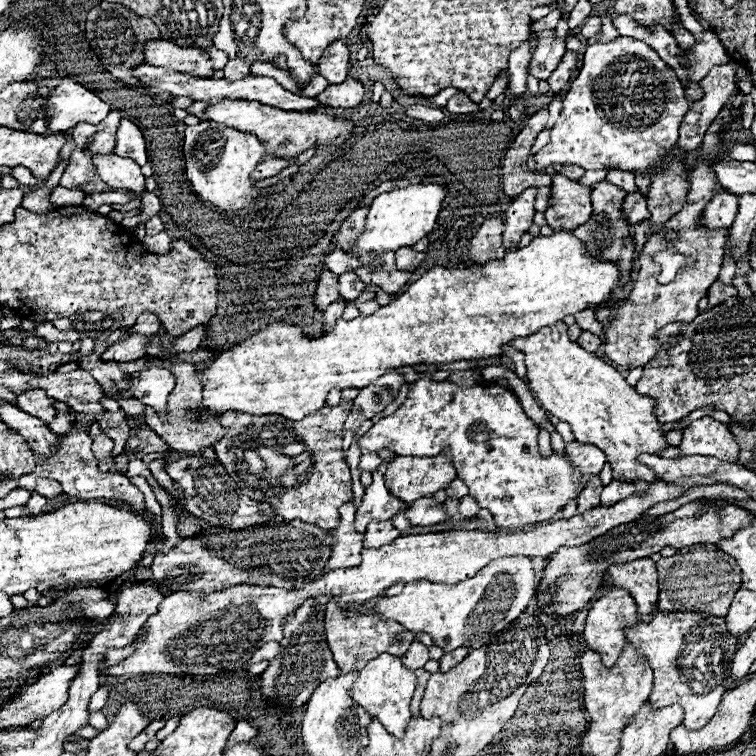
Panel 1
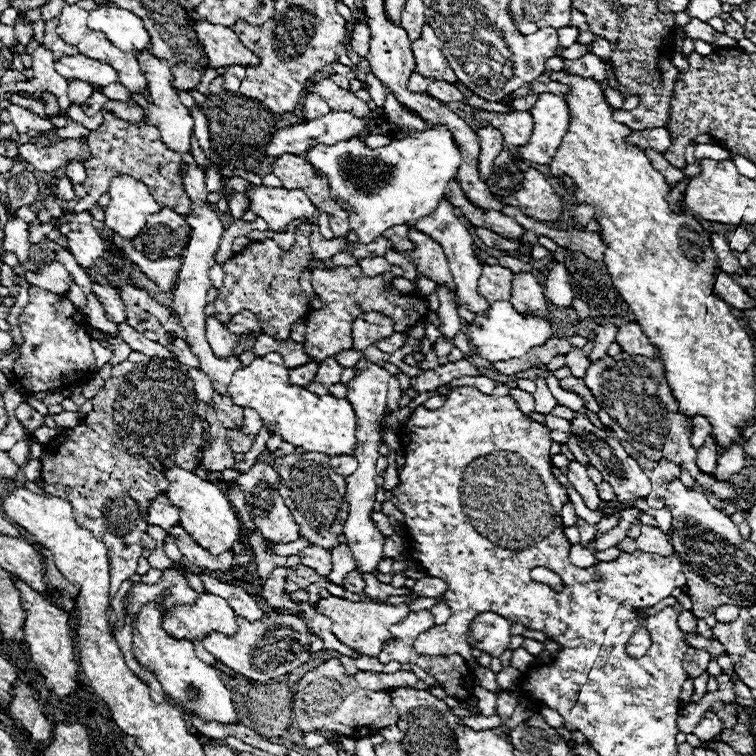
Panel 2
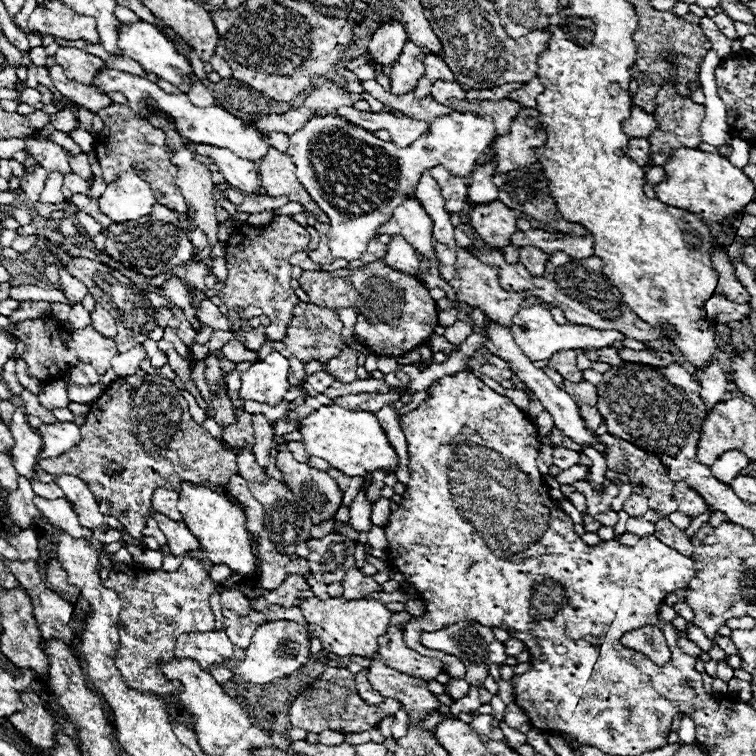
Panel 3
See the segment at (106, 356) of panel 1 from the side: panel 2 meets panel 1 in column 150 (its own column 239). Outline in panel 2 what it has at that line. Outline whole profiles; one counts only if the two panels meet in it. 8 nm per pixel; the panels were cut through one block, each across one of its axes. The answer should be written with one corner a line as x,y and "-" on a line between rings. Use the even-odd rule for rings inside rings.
214,316
206,318
206,336
208,336
208,342
210,342
210,346
212,346
214,352
216,350
224,350
224,352
216,352
216,356
220,356
220,358
232,356
238,340
240,340
240,336
228,332

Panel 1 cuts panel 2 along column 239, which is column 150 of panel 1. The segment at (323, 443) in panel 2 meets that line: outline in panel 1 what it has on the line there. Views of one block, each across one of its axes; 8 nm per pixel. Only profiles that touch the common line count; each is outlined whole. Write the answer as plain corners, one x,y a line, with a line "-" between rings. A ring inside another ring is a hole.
150,368
146,372
142,372
136,378
128,376
130,384
126,390
126,398
136,398
142,404
152,406
156,412
160,412
162,416
166,414
166,400
170,390
174,388
174,376
170,370
166,368

